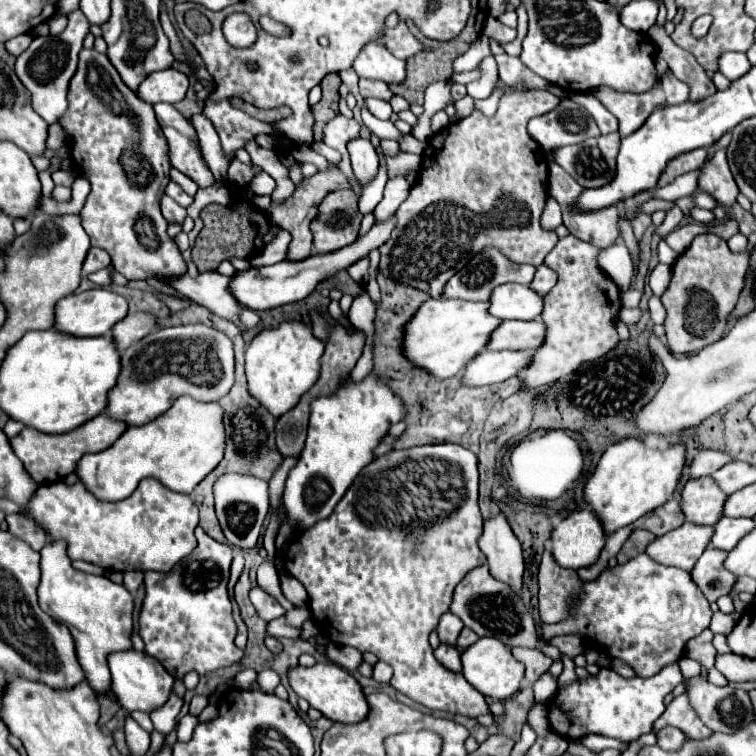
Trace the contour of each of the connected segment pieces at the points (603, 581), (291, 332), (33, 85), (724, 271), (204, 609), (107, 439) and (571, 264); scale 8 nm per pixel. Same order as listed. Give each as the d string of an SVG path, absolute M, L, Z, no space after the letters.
M641 554L627 564L619 564L615 568L607 568L601 572L601 576L593 582L587 582L581 596L577 596L577 612L569 620L561 624L543 624L543 638L553 638L559 634L571 634L577 632L581 636L587 636L597 644L599 650L607 652L611 658L621 658L627 664L631 664L637 672L637 676L653 676L657 674L665 664L677 662L683 656L685 642L699 636L703 630L709 628L711 622L711 608L705 600L703 592L693 584L691 572L663 566L655 560L651 560L647 554Z
M301 320L281 322L273 330L263 330L245 352L245 374L249 394L275 418L289 412L297 400L315 384L319 360L325 344L311 334L311 326Z
M73 10L67 16L69 24L59 36L37 36L31 46L17 56L15 74L23 82L23 86L31 92L33 110L47 122L53 124L61 118L67 106L67 88L69 80L77 68L77 54L83 48L83 40L89 34L89 22L85 20L81 10Z
M701 234L677 258L673 266L673 280L661 296L667 308L667 346L673 354L699 352L705 346L721 340L731 322L731 312L745 286L745 272L749 268L749 254L733 254L725 240L715 234Z
M195 528L197 548L185 556L171 572L145 572L145 600L139 616L139 634L147 654L157 658L173 678L183 678L195 670L207 674L231 666L243 658L243 650L235 646L237 624L231 616L231 600L227 594L231 548Z
M99 414L93 420L85 422L83 426L65 434L45 434L45 432L37 432L35 428L23 428L17 436L11 438L11 448L37 484L51 484L57 480L61 482L67 474L75 472L81 456L109 448L125 430L127 430L127 422Z
M569 234L561 238L545 258L545 264L559 274L559 282L545 296L541 318L549 326L549 332L545 344L533 352L533 364L523 372L527 390L559 380L575 372L583 362L601 358L619 344L619 334L615 330L621 310L619 286L599 268L599 252L601 248Z

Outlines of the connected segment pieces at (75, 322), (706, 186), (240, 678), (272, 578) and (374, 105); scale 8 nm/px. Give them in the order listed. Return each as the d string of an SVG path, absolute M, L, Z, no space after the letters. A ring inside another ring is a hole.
M93 288L81 294L71 294L57 304L55 330L71 336L101 336L107 334L119 320L123 320L127 316L127 310L129 310L127 300L105 288Z
M725 148L717 150L715 156L705 164L703 174L699 178L699 188L703 192L711 194L721 206L733 206L735 198L739 194L739 188L729 170L725 152L727 152Z
M241 670L241 672L235 676L235 688L251 690L251 684L255 682L255 678L257 678L257 672L253 672L253 670Z
M265 560L259 568L257 568L257 584L261 588L265 588L273 598L279 600L279 604L285 608L285 610L290 610L294 607L283 594L281 594L281 586L279 586L279 576L277 576L277 570L273 566L273 562Z
M367 98L367 100L365 100L365 106L367 106L367 110L369 110L373 116L377 116L379 120L389 120L389 116L393 114L391 104L389 104L389 102L385 102L385 100Z

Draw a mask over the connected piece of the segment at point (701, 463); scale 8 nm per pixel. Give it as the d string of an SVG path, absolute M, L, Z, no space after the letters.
M701 450L691 464L691 476L697 478L697 476L713 474L715 470L723 468L729 462L733 462L733 458L721 450Z

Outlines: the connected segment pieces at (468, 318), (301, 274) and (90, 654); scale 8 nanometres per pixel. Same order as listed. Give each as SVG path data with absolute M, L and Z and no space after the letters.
M429 298L407 324L405 356L419 368L433 372L437 378L457 376L489 342L493 330L503 320L489 314L487 302L467 302L459 298Z
M393 214L389 220L377 222L367 234L359 236L353 244L349 244L345 248L339 248L335 252L329 252L329 254L311 254L311 256L307 256L305 260L299 260L299 262L283 260L283 262L273 264L273 266L249 268L245 272L237 272L233 276L233 284L231 284L233 296L237 296L237 300L243 306L251 308L251 310L269 310L269 308L275 308L275 306L281 306L281 304L287 304L287 302L303 300L303 298L307 298L317 288L317 284L333 278L341 270L347 270L357 260L367 258L367 254L371 250L377 250L379 246L383 246L389 240L389 236L395 230L395 226L397 226L397 218Z
M47 542L41 550L41 584L39 584L39 606L43 612L65 624L75 640L77 660L85 672L85 680L105 694L111 690L111 674L107 656L111 652L131 650L133 634L133 596L125 586L111 582L105 576L91 576L71 566L71 560L61 542Z

